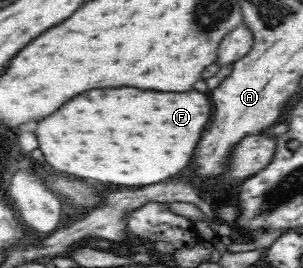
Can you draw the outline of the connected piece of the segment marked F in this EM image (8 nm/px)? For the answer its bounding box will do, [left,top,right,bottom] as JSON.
[35,86,211,186]

